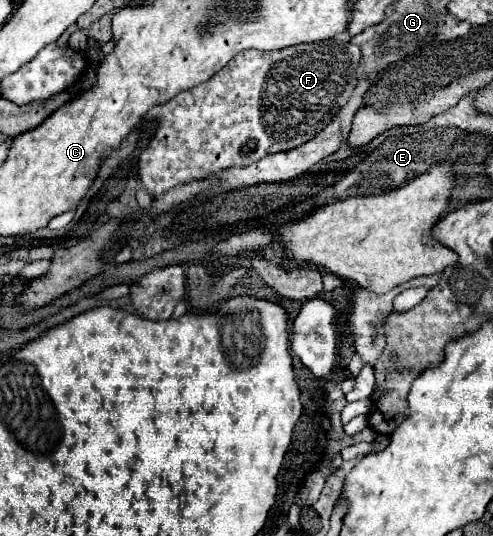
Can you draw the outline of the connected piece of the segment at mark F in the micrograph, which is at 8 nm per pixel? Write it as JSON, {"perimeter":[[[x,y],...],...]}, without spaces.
{"perimeter":[[[334,39],[320,43],[304,43],[278,51],[256,51],[248,49],[238,53],[220,73],[210,81],[178,93],[166,105],[156,107],[158,131],[150,145],[140,155],[138,175],[142,187],[152,199],[164,195],[178,185],[192,181],[204,181],[210,175],[236,165],[252,165],[266,155],[300,147],[302,143],[316,137],[338,111],[348,103],[356,89],[356,69],[360,65],[360,47],[356,43],[340,43]]]}

